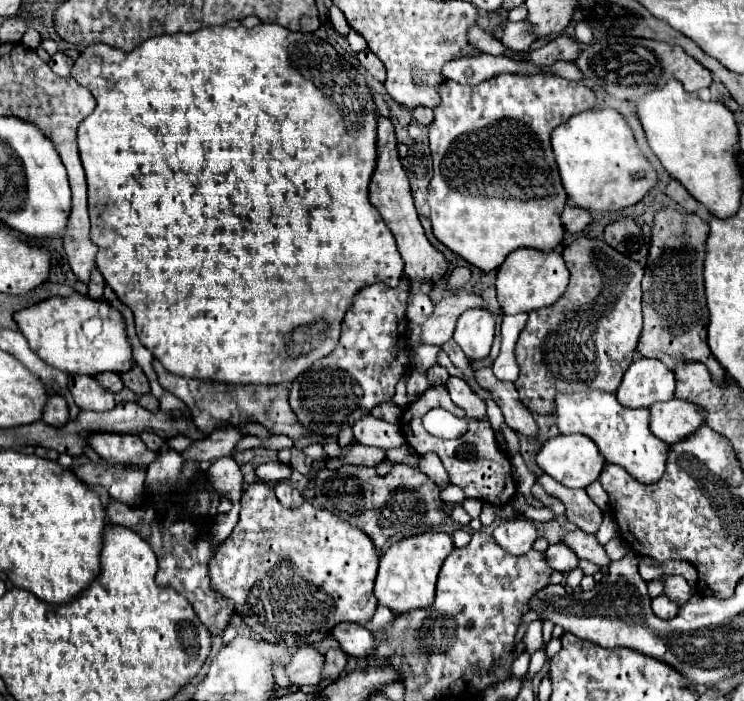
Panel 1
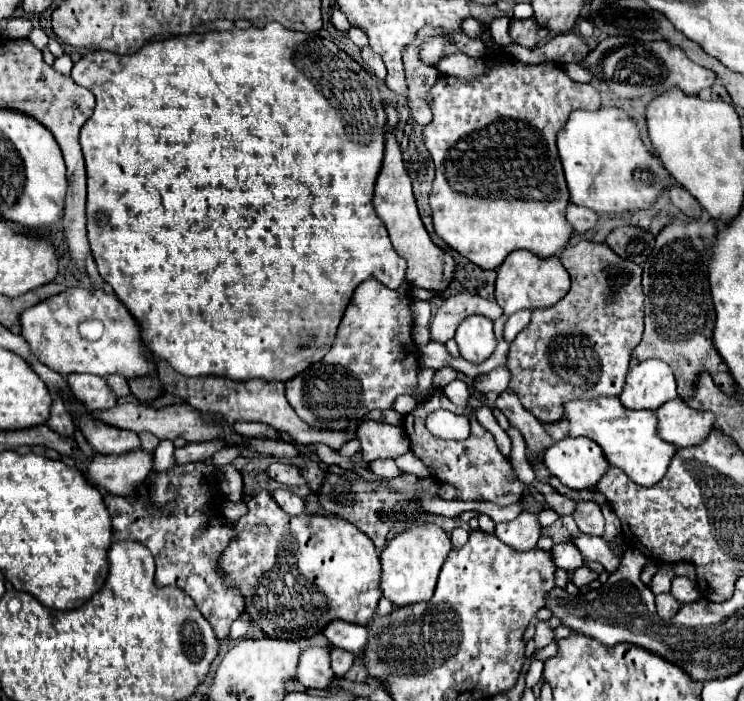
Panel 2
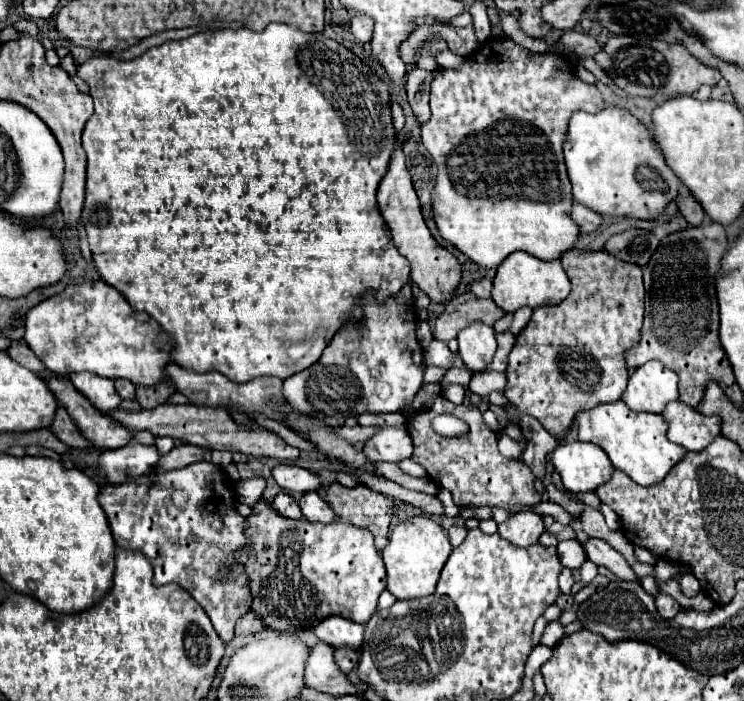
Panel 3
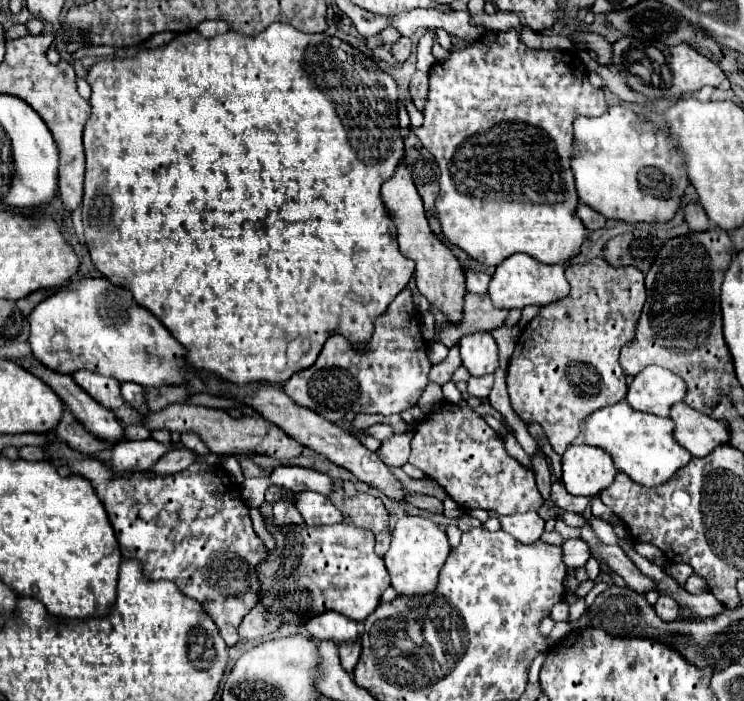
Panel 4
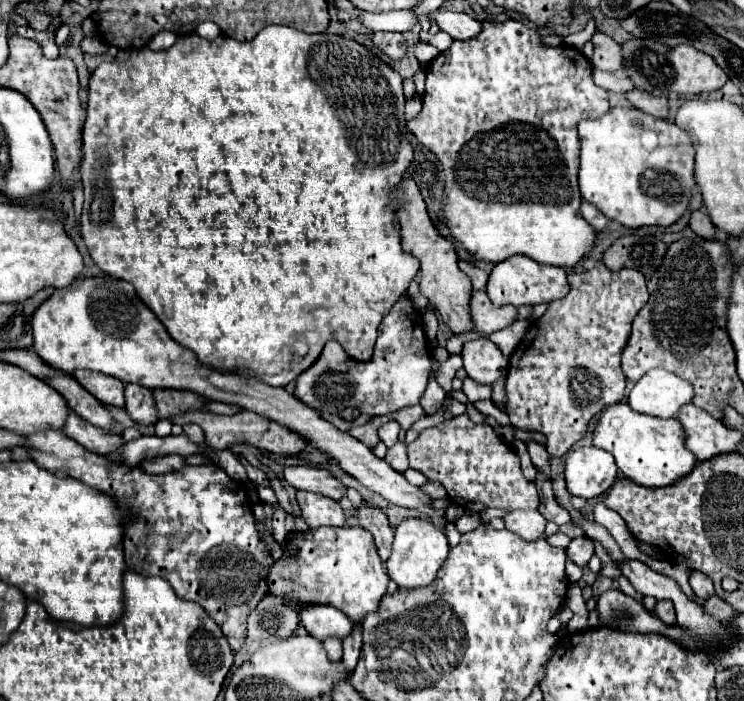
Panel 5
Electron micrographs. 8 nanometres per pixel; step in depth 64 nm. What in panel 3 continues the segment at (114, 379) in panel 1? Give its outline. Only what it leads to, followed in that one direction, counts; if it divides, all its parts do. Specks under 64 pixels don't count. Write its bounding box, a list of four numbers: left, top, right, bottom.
[114,378,134,400]

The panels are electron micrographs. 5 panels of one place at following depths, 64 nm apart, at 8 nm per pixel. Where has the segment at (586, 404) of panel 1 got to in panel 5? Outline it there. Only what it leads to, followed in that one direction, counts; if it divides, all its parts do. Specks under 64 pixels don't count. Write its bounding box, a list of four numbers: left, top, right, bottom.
[592,402,696,488]

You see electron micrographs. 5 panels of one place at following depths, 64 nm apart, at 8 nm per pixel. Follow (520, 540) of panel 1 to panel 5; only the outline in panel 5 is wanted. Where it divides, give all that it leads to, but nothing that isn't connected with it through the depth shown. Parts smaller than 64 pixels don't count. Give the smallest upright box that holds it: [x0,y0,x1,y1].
[504,510,546,540]

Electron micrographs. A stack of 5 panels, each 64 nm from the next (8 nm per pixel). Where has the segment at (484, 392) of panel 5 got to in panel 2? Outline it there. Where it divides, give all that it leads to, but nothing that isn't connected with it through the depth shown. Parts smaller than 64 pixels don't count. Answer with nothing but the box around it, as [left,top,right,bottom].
[478,364,510,394]

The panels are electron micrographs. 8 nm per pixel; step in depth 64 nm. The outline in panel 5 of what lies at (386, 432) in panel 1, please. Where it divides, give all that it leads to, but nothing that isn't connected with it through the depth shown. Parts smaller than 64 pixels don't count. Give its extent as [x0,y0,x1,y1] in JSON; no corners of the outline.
[386,442,408,472]

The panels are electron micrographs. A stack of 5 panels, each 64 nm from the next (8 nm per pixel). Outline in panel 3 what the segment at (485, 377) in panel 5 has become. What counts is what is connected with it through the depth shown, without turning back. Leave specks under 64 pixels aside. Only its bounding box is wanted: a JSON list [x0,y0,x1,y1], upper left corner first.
[458,322,496,372]

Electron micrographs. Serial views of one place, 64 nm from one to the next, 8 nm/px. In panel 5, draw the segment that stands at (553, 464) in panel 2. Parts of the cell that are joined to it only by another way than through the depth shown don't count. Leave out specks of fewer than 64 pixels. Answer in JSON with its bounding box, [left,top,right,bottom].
[564,446,618,500]

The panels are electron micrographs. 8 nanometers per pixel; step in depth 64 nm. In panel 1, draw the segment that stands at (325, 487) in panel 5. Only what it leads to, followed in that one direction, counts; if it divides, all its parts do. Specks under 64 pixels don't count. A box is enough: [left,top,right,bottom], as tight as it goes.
[256,462,290,482]

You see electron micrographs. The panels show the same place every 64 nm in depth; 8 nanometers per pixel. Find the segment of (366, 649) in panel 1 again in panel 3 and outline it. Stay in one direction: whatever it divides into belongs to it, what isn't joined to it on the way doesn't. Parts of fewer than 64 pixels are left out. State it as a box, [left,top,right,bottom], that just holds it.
[314,616,364,650]

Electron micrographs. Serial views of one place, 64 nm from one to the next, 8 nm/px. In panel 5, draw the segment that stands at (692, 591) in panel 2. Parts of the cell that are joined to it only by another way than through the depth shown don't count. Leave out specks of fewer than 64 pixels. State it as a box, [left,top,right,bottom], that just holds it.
[690,572,714,600]

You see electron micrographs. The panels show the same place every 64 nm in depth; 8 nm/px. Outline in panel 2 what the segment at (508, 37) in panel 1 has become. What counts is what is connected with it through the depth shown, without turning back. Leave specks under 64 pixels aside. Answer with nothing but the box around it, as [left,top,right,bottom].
[508,18,548,48]

